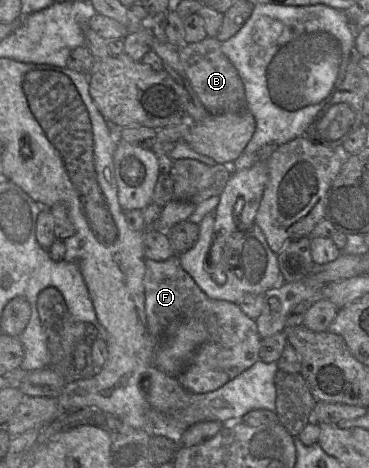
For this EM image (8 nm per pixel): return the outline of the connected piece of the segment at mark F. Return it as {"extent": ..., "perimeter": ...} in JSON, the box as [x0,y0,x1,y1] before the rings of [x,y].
{"extent":[144,255,262,394],"perimeter":[[[177,255],[164,261],[146,259],[144,288],[147,330],[156,341],[156,350],[175,320],[197,318],[207,327],[207,340],[197,350],[189,366],[177,377],[187,391],[196,394],[215,391],[260,360],[262,338],[256,322],[237,304],[209,298],[183,269]]]}

